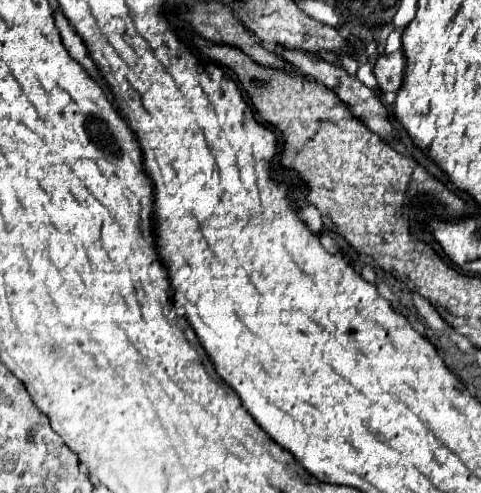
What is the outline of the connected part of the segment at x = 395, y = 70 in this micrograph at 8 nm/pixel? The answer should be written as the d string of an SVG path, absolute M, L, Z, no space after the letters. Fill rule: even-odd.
M397 50L393 54L379 56L373 72L379 80L379 88L383 92L393 92L393 90L401 88L403 78L405 78L405 70L407 70L407 58L405 58L403 50Z

